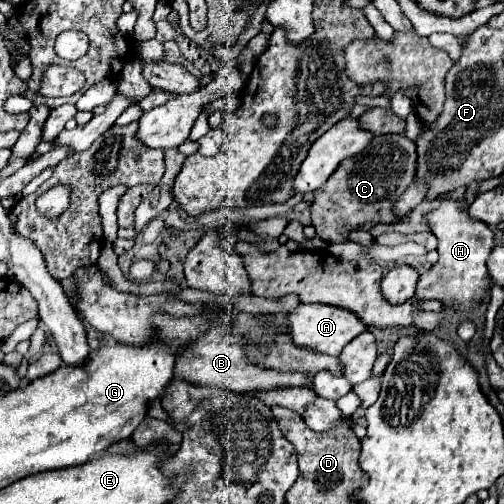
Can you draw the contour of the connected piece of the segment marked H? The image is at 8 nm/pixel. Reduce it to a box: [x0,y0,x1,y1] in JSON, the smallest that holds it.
[416,194,494,312]

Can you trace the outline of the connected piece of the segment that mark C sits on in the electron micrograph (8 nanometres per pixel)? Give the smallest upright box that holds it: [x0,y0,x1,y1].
[310,134,418,242]

